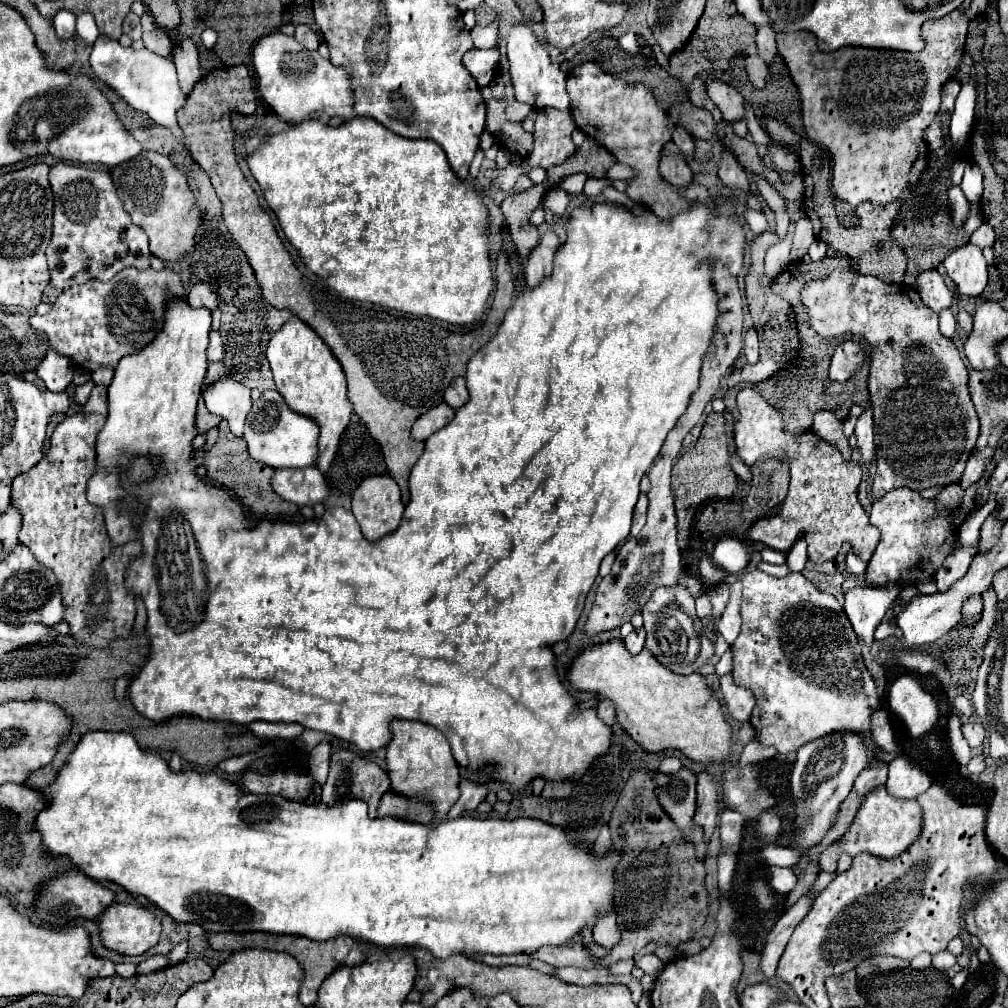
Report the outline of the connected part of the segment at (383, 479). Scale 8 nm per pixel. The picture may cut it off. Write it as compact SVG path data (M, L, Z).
M368 476L352 494L352 514L370 542L394 532L404 514L400 488L390 476Z

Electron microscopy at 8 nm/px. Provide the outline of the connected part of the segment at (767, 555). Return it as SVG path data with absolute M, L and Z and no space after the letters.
M764 548L762 550L762 560L768 562L768 564L786 564L786 554L770 550L770 548Z

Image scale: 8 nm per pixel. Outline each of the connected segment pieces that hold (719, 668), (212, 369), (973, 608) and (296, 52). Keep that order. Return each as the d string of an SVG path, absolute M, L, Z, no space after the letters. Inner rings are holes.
M726 650L726 652L722 654L722 658L720 658L720 662L716 664L716 676L722 678L722 676L728 674L730 670L732 670L732 652Z
M210 362L210 364L208 364L208 372L206 372L206 382L204 382L202 390L208 388L208 386L212 386L212 384L218 382L218 380L230 378L230 376L232 376L232 374L230 374L230 370L224 366L224 362Z
M978 594L968 596L968 600L966 600L964 606L962 606L960 622L948 632L948 638L950 638L950 636L962 636L968 626L972 626L974 622L980 620L980 616L982 616L982 596L978 596Z
M274 32L272 36L260 38L254 46L252 60L262 98L284 122L298 124L316 112L326 112L330 118L338 116L342 120L354 116L354 90L348 70L344 66L334 66L318 52L302 48L292 36Z

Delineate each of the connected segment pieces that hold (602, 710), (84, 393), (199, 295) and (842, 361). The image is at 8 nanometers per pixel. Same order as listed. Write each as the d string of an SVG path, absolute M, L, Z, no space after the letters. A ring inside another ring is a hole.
M600 700L598 706L596 706L596 714L598 714L598 718L600 718L604 724L614 726L616 716L614 716L614 708L612 708L612 704L608 704L606 700Z
M92 380L86 382L86 384L82 384L82 386L76 386L76 390L74 390L74 402L78 406L84 406L86 400L88 400L88 396L90 396L90 392L92 392L92 388L94 388Z
M198 282L188 294L188 304L192 304L194 308L204 306L208 310L214 310L218 306L218 296L208 282Z
M850 340L850 342L840 344L830 360L828 378L838 380L838 382L846 382L858 370L862 360L864 360L864 352L858 342Z

